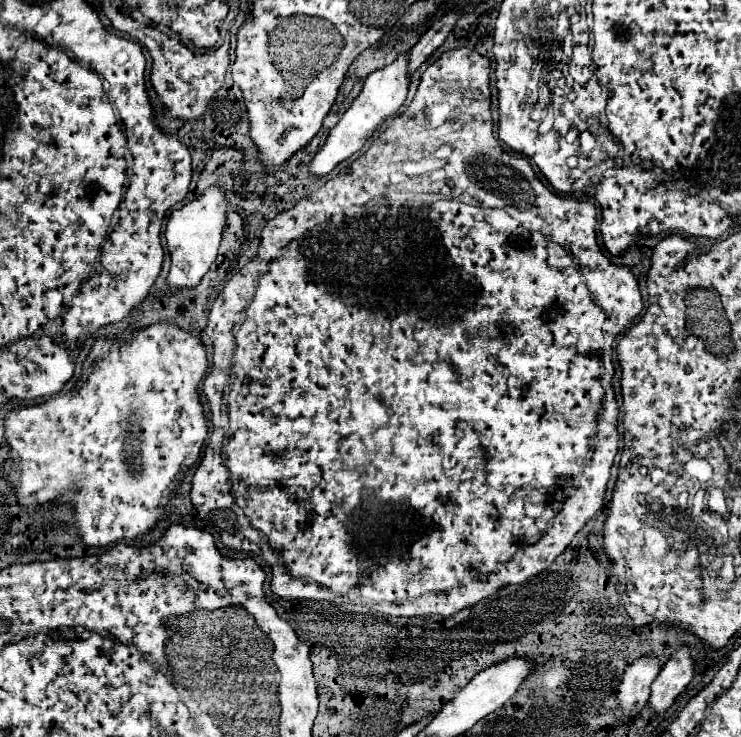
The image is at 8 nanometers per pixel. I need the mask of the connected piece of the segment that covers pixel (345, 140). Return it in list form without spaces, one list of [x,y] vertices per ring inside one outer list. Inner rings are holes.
[[[399,54],[393,64],[385,66],[381,70],[375,70],[375,72],[371,72],[367,76],[359,98],[343,114],[339,124],[329,132],[327,142],[323,144],[323,148],[313,156],[313,160],[309,164],[309,172],[315,178],[327,176],[339,162],[343,162],[349,156],[353,156],[355,152],[359,152],[365,146],[365,142],[375,134],[375,130],[403,106],[403,102],[407,98],[407,88],[409,88],[409,80],[405,76],[405,72],[407,72],[407,56],[409,54]]]

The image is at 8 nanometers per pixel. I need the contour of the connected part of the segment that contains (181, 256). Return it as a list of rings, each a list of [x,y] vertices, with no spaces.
[[[211,186],[203,192],[203,196],[195,198],[193,202],[185,204],[181,210],[175,210],[169,216],[165,232],[167,248],[171,254],[171,270],[167,276],[169,290],[195,288],[201,282],[201,278],[209,272],[211,264],[217,258],[221,232],[225,226],[225,210],[227,210],[225,192],[219,186]]]

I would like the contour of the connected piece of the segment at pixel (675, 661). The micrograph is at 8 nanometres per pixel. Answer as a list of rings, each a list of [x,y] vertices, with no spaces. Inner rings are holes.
[[[679,648],[669,662],[661,668],[655,684],[651,684],[649,706],[653,714],[665,712],[675,698],[685,690],[685,686],[693,678],[693,658],[689,648]]]

